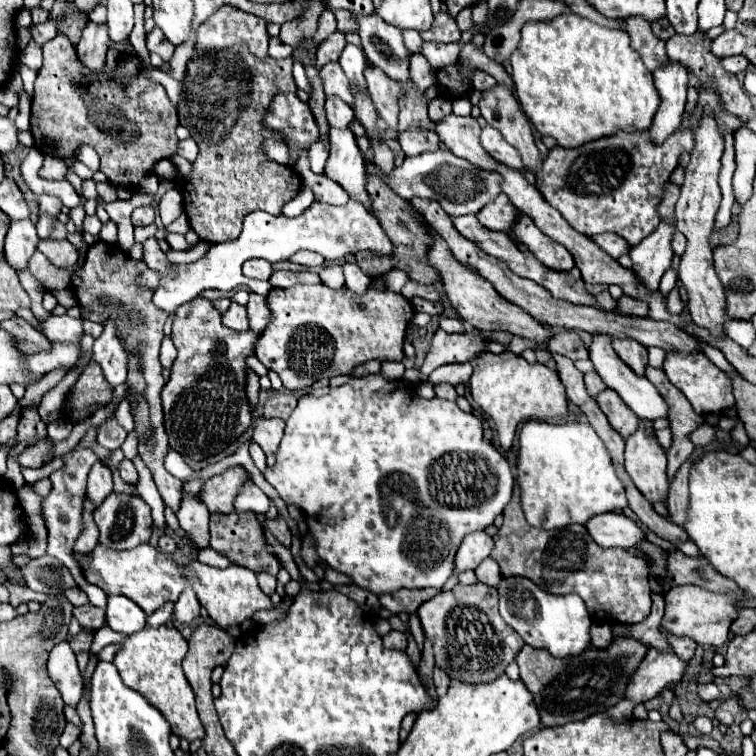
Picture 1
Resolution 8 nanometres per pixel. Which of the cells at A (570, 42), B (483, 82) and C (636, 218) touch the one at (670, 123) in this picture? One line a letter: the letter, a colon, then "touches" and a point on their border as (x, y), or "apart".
A: touches (659, 99)
B: apart
C: touches (665, 139)

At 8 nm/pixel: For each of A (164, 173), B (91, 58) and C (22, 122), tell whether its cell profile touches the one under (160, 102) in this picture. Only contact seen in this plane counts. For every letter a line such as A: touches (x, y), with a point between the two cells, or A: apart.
A: touches (160, 160)
B: touches (83, 65)
C: touches (30, 115)

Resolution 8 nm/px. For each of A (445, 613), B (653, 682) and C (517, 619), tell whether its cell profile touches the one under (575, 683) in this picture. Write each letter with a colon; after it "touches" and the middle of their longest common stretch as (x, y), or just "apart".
A: touches (518, 652)
B: touches (633, 673)
C: touches (553, 655)

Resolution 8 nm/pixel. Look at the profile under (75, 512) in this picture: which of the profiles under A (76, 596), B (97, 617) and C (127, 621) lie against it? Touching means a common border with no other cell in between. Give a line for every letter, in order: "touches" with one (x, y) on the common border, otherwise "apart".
A: touches (84, 592)
B: touches (97, 606)
C: touches (107, 603)

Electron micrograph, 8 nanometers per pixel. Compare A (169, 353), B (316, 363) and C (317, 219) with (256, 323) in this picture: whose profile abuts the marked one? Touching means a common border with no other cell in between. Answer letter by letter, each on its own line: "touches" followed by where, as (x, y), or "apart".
A: apart
B: touches (269, 316)
C: touches (257, 294)

